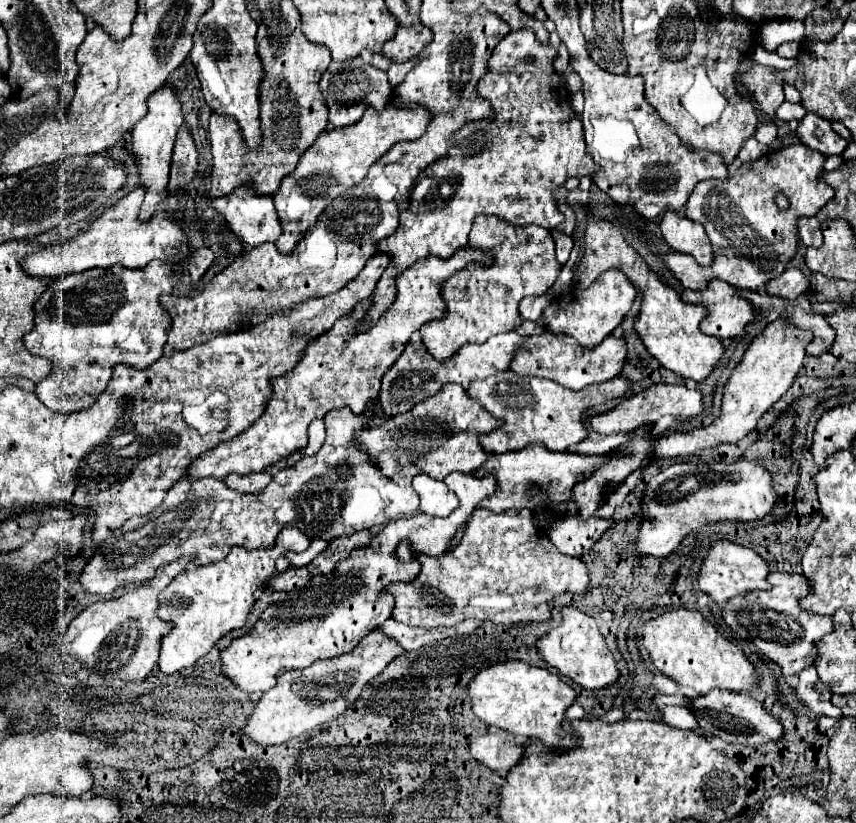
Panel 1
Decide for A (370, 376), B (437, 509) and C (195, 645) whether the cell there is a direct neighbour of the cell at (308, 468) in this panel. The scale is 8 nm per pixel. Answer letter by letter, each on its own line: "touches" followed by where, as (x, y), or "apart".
A: touches (350, 408)
B: touches (418, 496)
C: touches (255, 548)

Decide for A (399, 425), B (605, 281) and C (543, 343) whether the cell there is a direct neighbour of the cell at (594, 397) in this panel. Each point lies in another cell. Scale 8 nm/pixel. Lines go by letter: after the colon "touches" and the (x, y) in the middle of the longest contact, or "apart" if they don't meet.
A: touches (490, 414)
B: apart
C: touches (561, 384)

